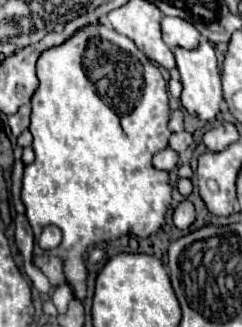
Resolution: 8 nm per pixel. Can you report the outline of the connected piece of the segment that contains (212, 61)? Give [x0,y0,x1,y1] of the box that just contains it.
[174,38,222,120]

